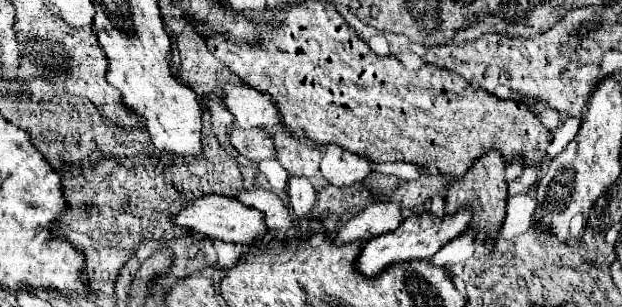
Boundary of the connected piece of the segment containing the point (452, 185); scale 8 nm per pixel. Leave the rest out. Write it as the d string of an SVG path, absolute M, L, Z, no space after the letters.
M489 150L479 160L475 160L475 164L467 170L465 176L453 178L449 182L447 196L445 196L445 214L453 214L459 208L469 206L473 210L473 218L477 222L485 222L485 226L469 226L469 228L475 230L475 234L481 236L481 238L497 236L499 228L501 228L501 222L503 222L503 216L505 216L505 202L507 202L505 166L507 164L505 164L499 150Z

